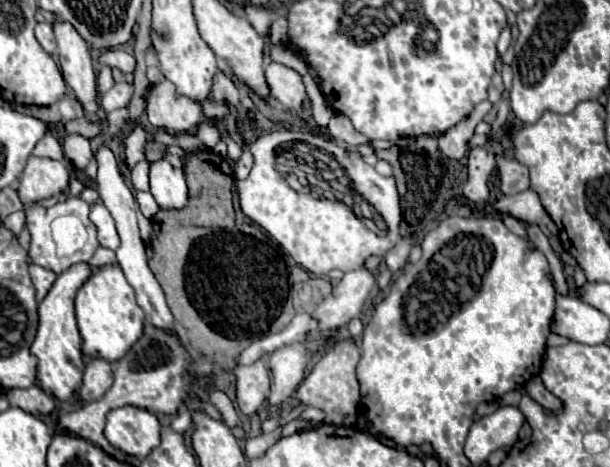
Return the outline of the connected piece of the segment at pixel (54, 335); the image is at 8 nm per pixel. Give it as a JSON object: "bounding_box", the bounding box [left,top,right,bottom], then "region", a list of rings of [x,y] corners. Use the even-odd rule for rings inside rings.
{"bounding_box":[30,262,94,402],"region":[[[86,262],[70,266],[66,272],[62,272],[56,278],[46,298],[38,304],[38,330],[30,346],[30,354],[38,358],[36,386],[48,392],[58,402],[72,400],[82,388],[84,354],[82,354],[82,336],[76,324],[76,314],[74,314],[74,296],[92,272],[94,268],[88,266]]]}

